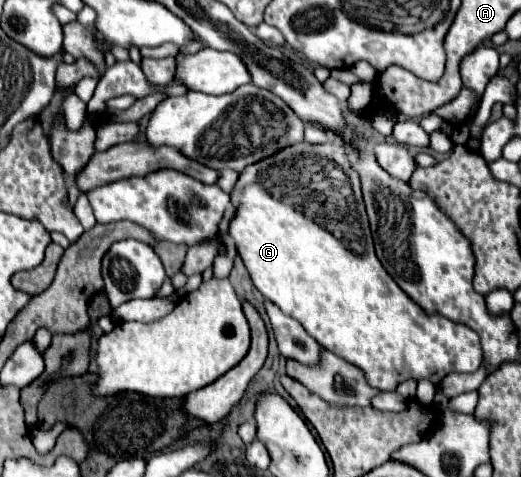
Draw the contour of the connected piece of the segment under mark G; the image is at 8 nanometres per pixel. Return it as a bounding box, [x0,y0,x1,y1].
[229,144,481,392]

